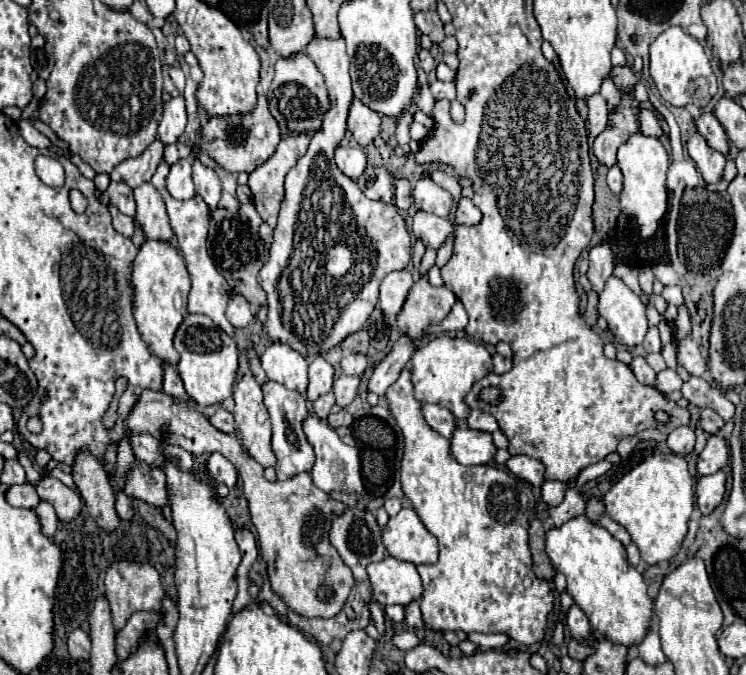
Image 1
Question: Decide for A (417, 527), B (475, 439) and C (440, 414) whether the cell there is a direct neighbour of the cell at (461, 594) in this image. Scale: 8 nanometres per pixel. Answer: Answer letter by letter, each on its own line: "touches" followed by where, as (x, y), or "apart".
A: touches (429, 532)
B: touches (458, 461)
C: touches (430, 426)

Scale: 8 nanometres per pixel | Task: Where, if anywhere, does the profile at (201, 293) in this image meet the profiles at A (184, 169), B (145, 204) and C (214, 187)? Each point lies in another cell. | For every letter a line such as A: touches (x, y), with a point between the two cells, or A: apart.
A: touches (170, 193)
B: touches (165, 208)
C: touches (204, 201)

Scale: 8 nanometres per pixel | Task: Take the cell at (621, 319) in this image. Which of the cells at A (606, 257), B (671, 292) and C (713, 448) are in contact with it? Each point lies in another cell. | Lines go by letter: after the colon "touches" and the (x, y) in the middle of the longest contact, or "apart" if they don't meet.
A: touches (605, 284)
B: apart
C: apart

